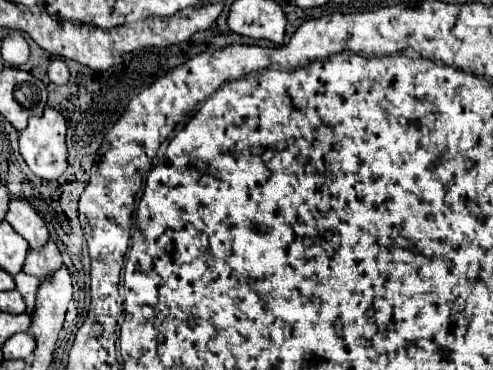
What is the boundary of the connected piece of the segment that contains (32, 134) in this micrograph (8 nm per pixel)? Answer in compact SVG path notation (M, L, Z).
M46 108L42 116L32 116L28 126L20 132L20 154L28 168L44 178L44 180L58 180L68 166L68 148L66 148L66 120L54 108Z

